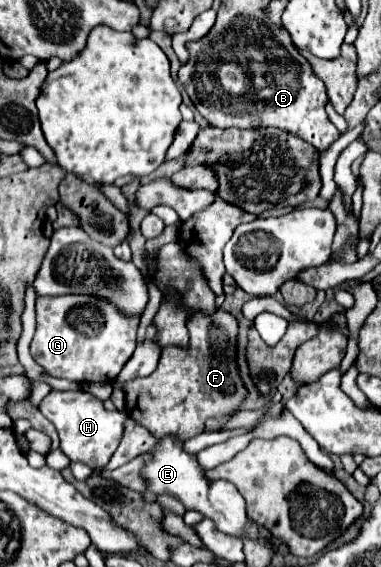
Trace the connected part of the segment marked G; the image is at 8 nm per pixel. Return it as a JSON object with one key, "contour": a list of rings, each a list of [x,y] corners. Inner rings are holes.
{"contour":[[[36,297],[36,333],[30,353],[52,377],[76,383],[114,383],[134,353],[138,325],[140,315],[126,317],[112,301],[98,297]]]}

